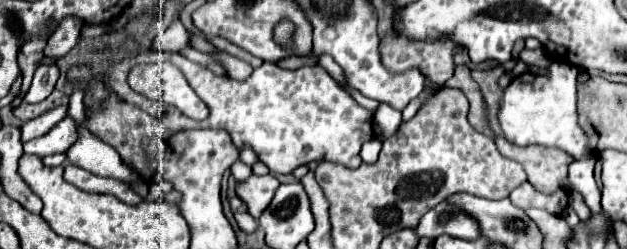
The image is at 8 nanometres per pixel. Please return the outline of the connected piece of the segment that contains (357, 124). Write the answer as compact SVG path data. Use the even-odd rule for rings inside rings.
M151 49L109 65L105 69L105 75L109 75L107 83L117 91L119 97L127 99L127 103L139 105L139 109L159 119L167 131L223 129L231 135L239 151L249 145L271 169L271 173L291 173L295 167L309 161L335 161L347 167L357 167L361 163L361 145L373 139L373 113L357 105L357 101L345 89L341 89L323 67L305 65L289 71L265 61L261 67L253 69L245 81L235 81L231 77L219 77L211 69L193 63L179 53L159 53ZM161 61L169 61L183 69L189 85L211 111L205 121L193 121L189 117L183 117L177 109L153 105L151 99L139 99L137 93L129 89L127 73L133 65Z

